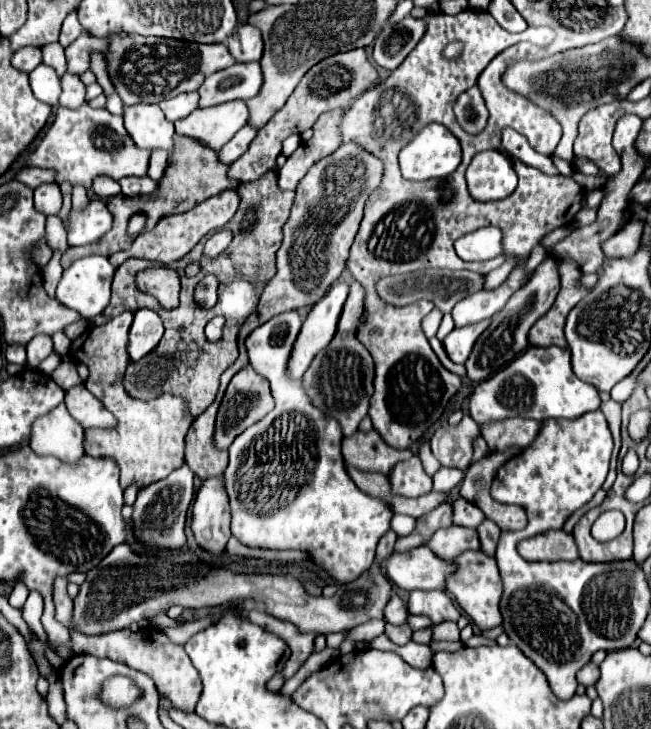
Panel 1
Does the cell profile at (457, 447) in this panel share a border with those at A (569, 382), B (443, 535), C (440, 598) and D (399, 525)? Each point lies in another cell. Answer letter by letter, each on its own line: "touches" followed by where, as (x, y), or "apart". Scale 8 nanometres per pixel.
A: touches (473, 419)
B: apart
C: apart
D: apart

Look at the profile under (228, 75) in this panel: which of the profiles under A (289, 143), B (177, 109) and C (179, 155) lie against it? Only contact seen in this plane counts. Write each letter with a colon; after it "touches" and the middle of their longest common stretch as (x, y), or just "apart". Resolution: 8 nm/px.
A: apart
B: touches (198, 99)
C: apart

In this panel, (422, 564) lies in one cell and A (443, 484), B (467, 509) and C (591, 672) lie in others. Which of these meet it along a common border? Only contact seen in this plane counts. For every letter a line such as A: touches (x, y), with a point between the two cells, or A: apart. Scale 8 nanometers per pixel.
A: apart
B: apart
C: apart

